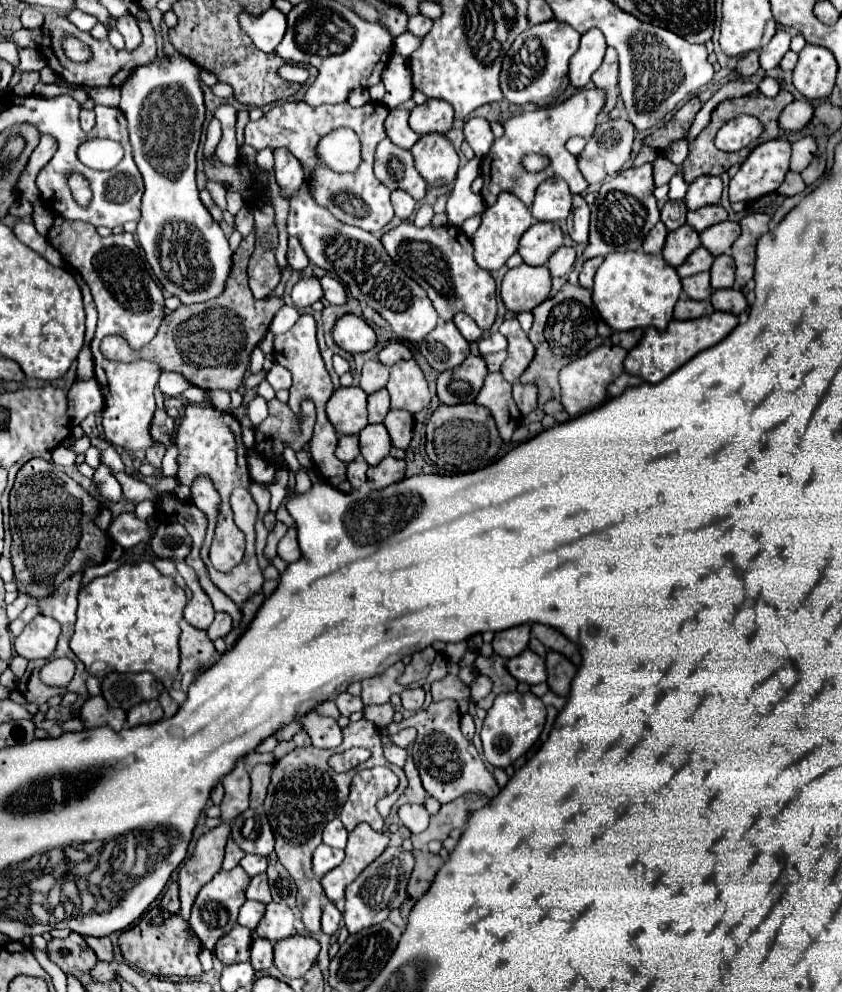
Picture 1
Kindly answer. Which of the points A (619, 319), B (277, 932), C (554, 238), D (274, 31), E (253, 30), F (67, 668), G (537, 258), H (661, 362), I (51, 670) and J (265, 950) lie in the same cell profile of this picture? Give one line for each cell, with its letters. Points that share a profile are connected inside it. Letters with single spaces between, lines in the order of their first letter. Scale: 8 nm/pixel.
A
B
C G
D E
F I
H
J

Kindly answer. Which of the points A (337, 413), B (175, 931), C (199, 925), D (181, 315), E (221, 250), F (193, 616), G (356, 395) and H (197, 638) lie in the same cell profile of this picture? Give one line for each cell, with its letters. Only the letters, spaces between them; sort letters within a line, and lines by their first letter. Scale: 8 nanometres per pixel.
A G
B
C
D
E
F
H

